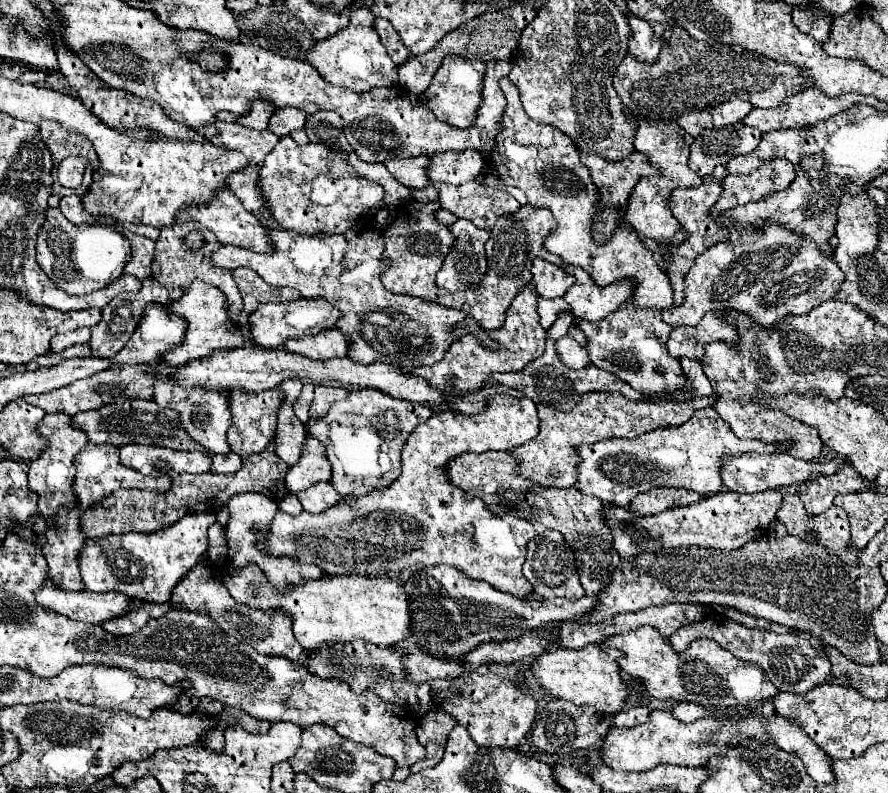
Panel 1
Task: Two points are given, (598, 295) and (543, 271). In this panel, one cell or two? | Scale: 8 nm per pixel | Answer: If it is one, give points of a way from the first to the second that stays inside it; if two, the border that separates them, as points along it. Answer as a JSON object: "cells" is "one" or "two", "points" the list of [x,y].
{"cells":"two","points":[[559,265],[564,272],[571,274],[575,278],[574,284],[572,284],[571,288],[568,288],[568,291],[563,296]]}

